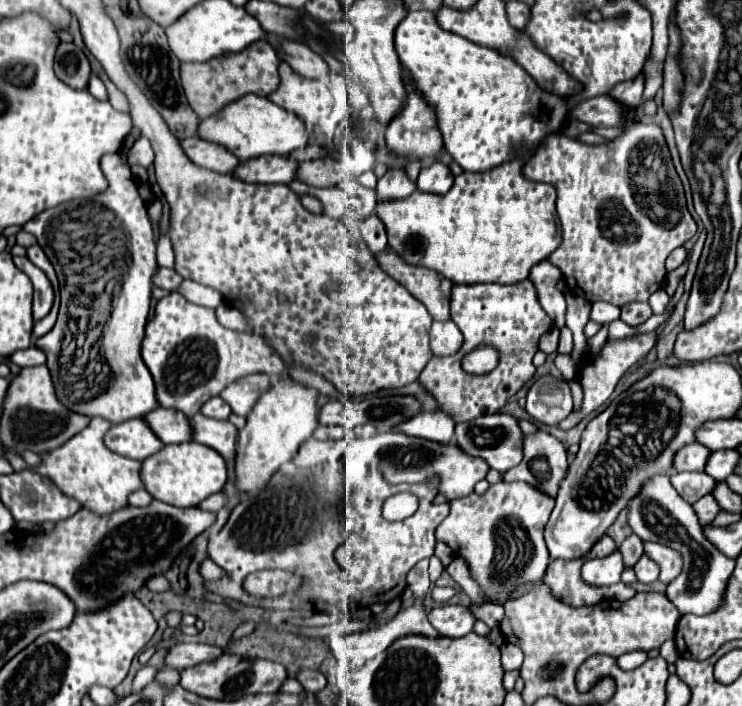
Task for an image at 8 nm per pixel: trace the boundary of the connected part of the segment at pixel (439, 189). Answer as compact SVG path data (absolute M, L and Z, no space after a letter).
M434 161L428 167L422 167L422 171L418 175L418 181L416 181L420 191L436 193L436 195L448 193L452 183L454 183L454 175L452 175L450 167L440 163L440 161Z

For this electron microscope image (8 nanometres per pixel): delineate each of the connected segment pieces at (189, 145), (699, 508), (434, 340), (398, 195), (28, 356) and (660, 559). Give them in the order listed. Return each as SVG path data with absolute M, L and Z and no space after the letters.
M188 137L182 139L180 145L192 163L212 169L216 173L232 173L240 165L240 159L236 155L232 155L226 147L212 141Z
M704 495L704 497L702 497L700 501L696 501L692 507L694 507L694 511L696 511L696 515L698 515L698 519L700 519L702 525L712 523L714 517L722 511L720 505L716 503L716 499L714 499L712 495Z
M434 321L432 323L430 347L432 347L434 355L438 355L438 357L454 355L454 353L458 353L462 343L464 343L464 337L462 337L460 329L452 321L446 321L446 323Z
M388 169L386 175L382 179L378 179L378 199L386 201L386 199L402 199L408 197L412 191L416 189L416 185L408 179L404 169Z
M28 347L28 349L16 351L10 359L12 359L18 367L34 367L34 365L46 363L46 355L44 355L38 347Z
M644 543L644 553L648 553L648 557L652 557L658 567L660 567L660 577L658 581L668 585L670 581L674 581L680 571L682 571L682 555L666 545L660 543Z

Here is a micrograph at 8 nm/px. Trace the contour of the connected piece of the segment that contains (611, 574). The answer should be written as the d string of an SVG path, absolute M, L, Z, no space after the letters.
M616 551L604 559L586 559L582 565L582 579L592 587L614 585L620 583L622 569L622 555Z

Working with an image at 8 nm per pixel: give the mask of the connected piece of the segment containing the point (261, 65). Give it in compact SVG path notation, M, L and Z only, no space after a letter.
M260 39L240 53L224 53L206 63L182 63L180 73L188 103L198 113L200 119L206 119L210 115L216 115L228 103L244 97L246 93L268 97L280 83L278 65L280 65L278 53L266 39Z

